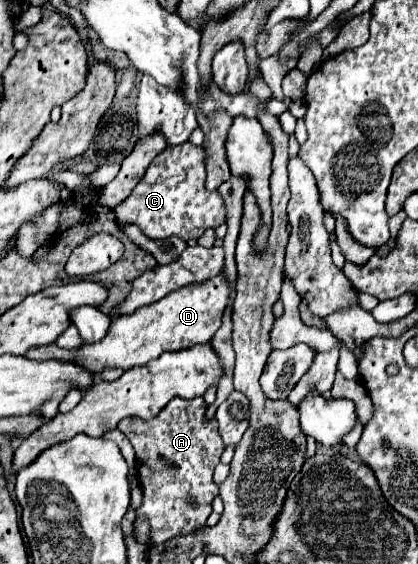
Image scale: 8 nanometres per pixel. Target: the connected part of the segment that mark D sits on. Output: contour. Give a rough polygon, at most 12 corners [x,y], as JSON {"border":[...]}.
{"border":[[221,272],[133,314],[101,342],[35,360],[73,360],[93,374],[129,370],[221,328],[233,284]]}

